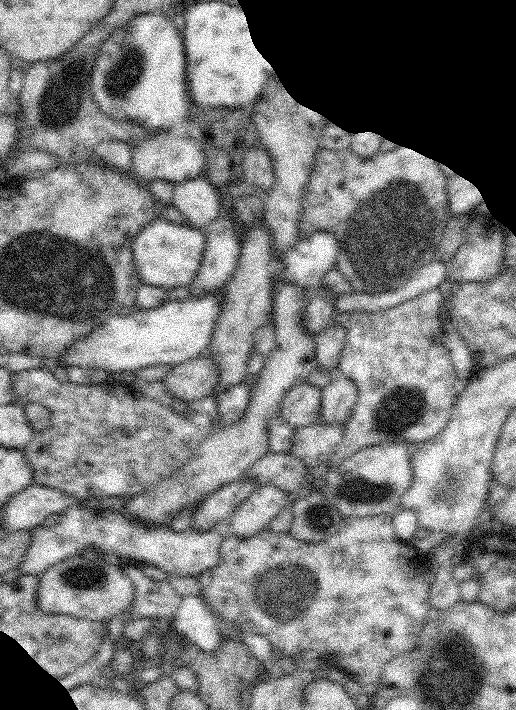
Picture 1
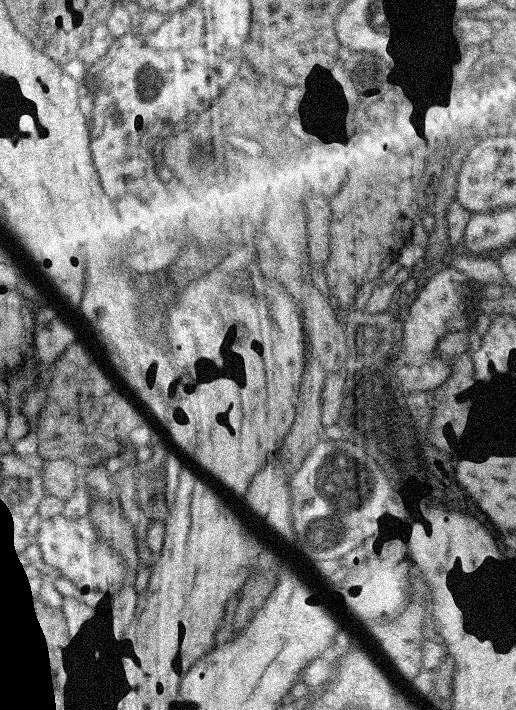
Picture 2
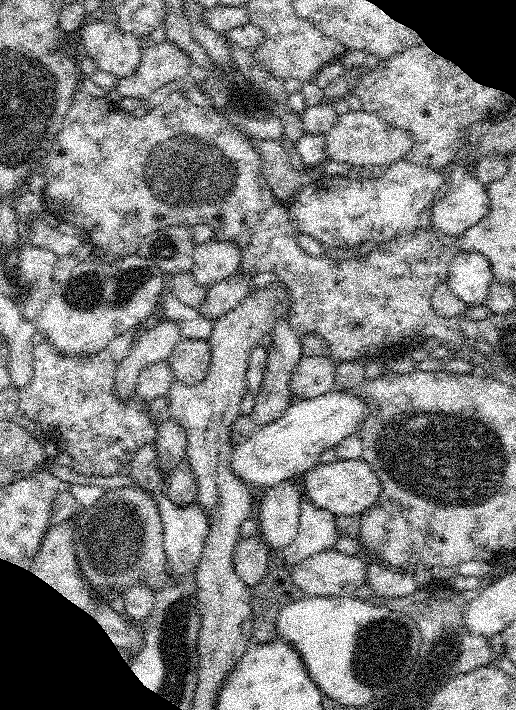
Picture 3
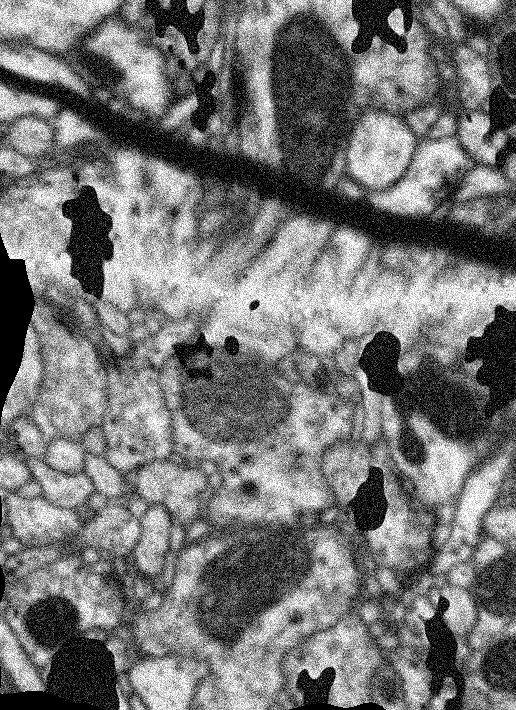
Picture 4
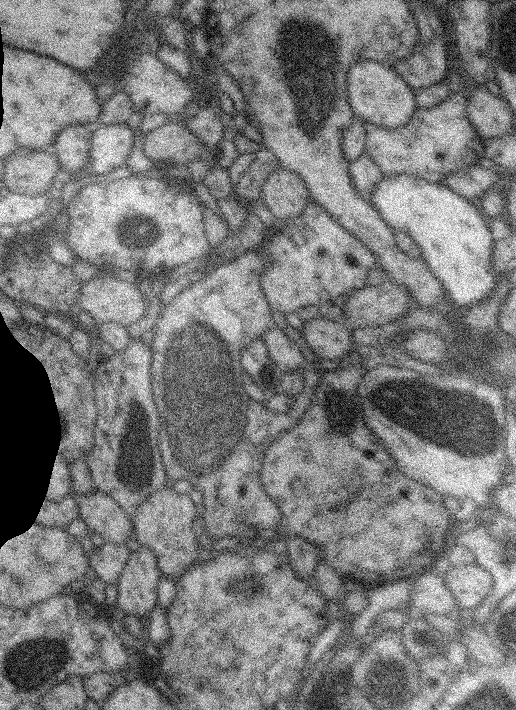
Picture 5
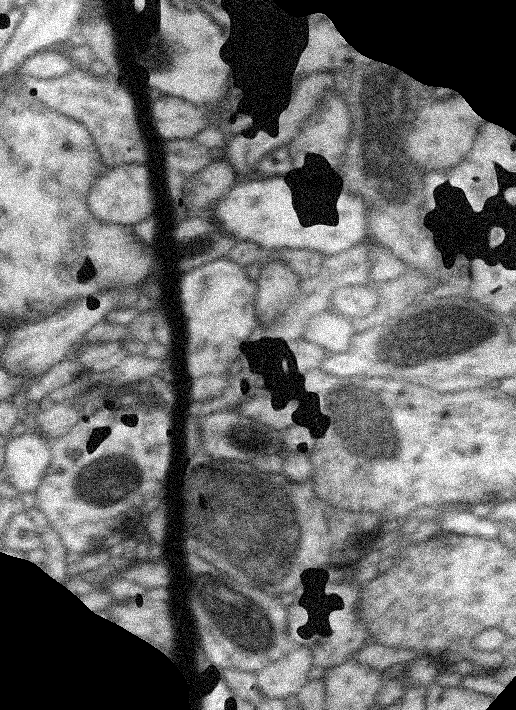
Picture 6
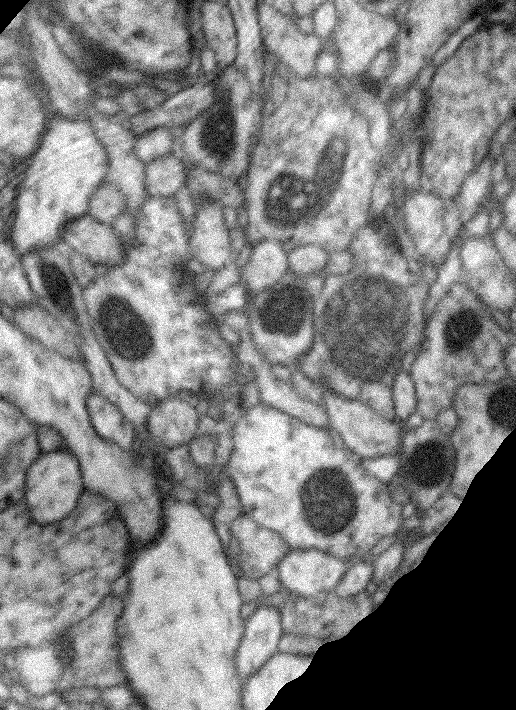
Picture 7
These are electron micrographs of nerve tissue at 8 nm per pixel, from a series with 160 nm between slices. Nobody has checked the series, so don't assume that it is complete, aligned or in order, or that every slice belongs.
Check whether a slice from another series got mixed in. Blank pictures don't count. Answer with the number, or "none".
2

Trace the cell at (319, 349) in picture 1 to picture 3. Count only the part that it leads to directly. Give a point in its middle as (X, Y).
(170, 446)

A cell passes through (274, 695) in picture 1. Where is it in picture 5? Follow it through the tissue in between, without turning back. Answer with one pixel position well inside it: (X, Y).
(164, 522)

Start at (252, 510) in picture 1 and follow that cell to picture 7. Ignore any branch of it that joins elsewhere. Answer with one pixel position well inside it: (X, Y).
(268, 262)

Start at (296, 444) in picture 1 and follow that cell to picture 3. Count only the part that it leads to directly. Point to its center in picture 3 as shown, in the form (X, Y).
(155, 346)

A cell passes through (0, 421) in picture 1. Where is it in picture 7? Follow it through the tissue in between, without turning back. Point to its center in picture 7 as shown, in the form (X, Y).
(308, 572)

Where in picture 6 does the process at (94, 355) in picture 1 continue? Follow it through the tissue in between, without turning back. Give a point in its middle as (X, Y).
(283, 212)

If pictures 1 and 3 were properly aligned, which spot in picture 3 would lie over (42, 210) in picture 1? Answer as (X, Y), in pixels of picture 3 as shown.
(462, 526)

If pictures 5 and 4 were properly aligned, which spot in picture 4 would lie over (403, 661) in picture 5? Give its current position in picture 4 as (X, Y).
(401, 680)

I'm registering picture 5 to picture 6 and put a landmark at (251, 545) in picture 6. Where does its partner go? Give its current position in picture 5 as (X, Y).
(195, 426)

